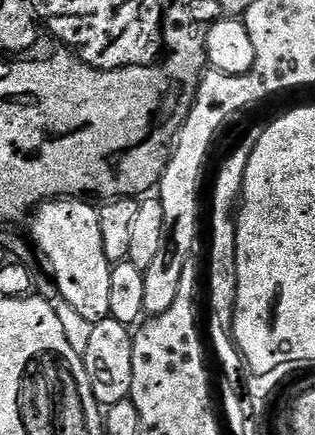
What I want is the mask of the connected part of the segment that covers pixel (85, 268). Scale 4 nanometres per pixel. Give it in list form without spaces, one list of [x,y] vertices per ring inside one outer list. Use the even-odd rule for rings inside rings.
[[[61,198],[59,200],[49,200],[48,203],[40,205],[36,209],[34,215],[31,217],[32,223],[32,236],[30,235],[31,243],[34,245],[35,251],[44,255],[44,260],[49,264],[47,267],[50,269],[52,280],[56,283],[56,290],[59,299],[64,299],[63,303],[67,307],[72,308],[78,314],[82,314],[82,318],[86,318],[86,322],[97,324],[100,320],[107,320],[110,317],[110,274],[112,273],[113,264],[106,258],[106,250],[102,248],[102,226],[100,225],[99,211],[94,207],[91,208],[89,201],[84,198]]]

